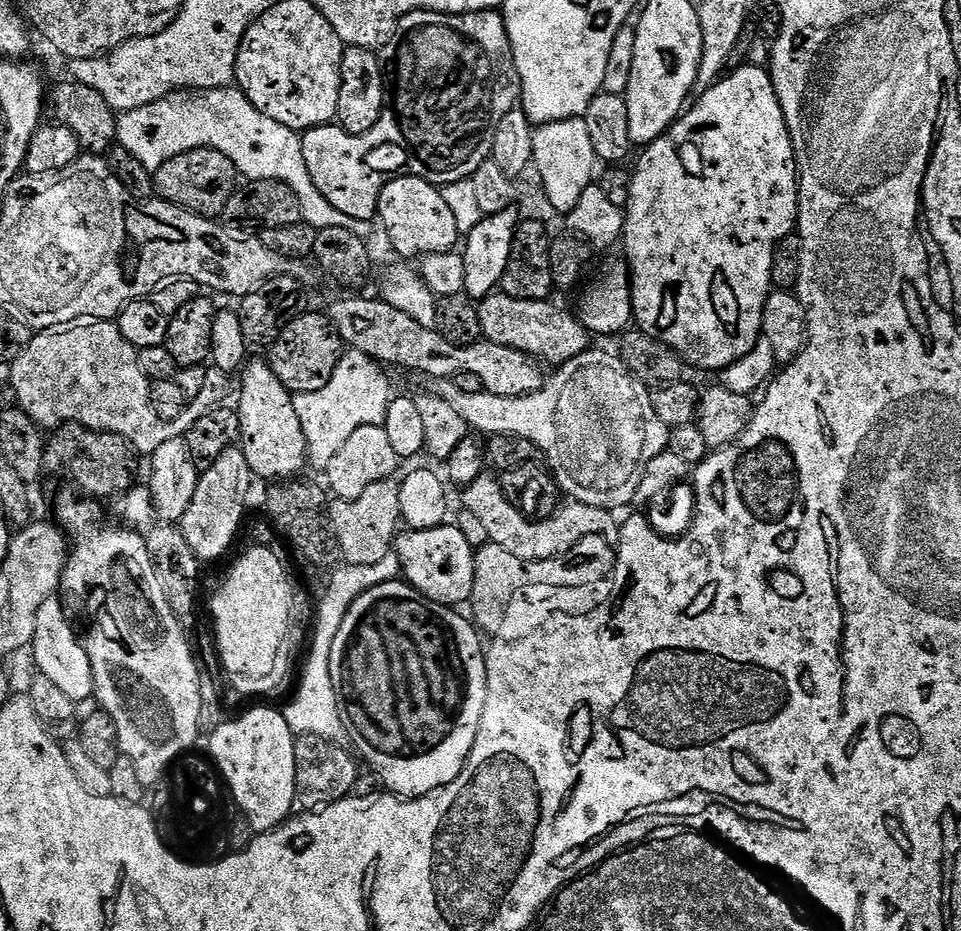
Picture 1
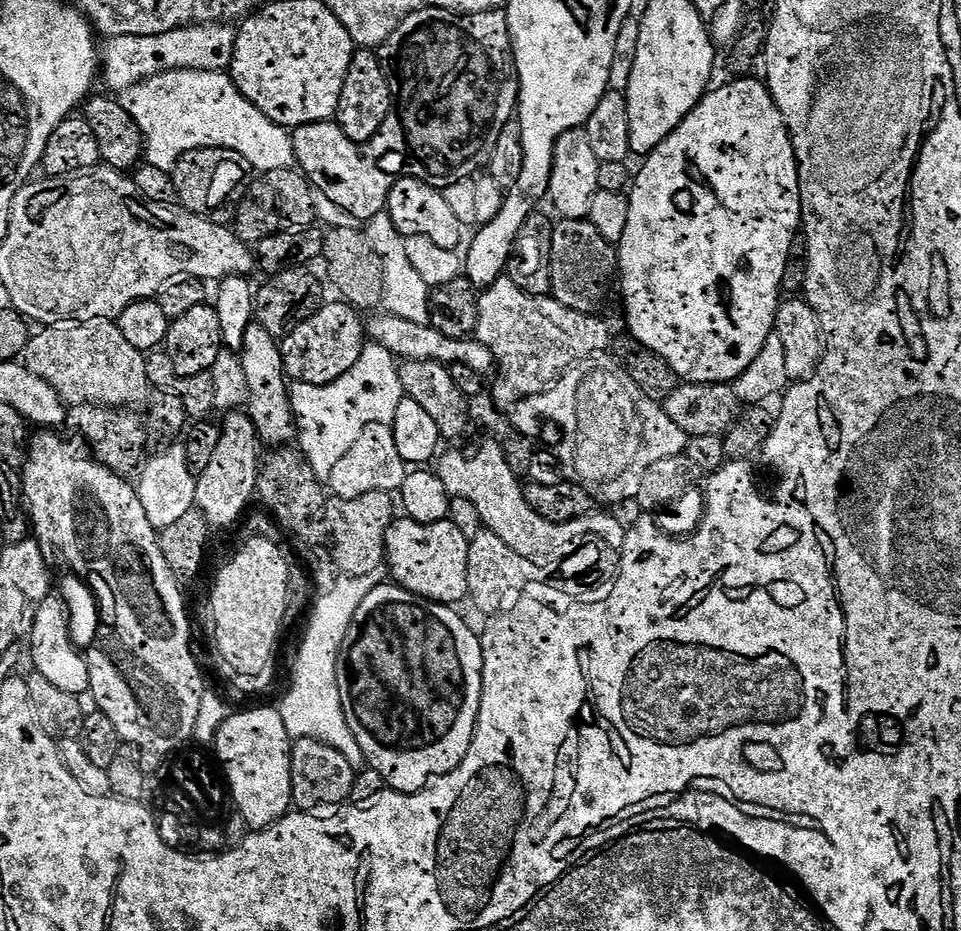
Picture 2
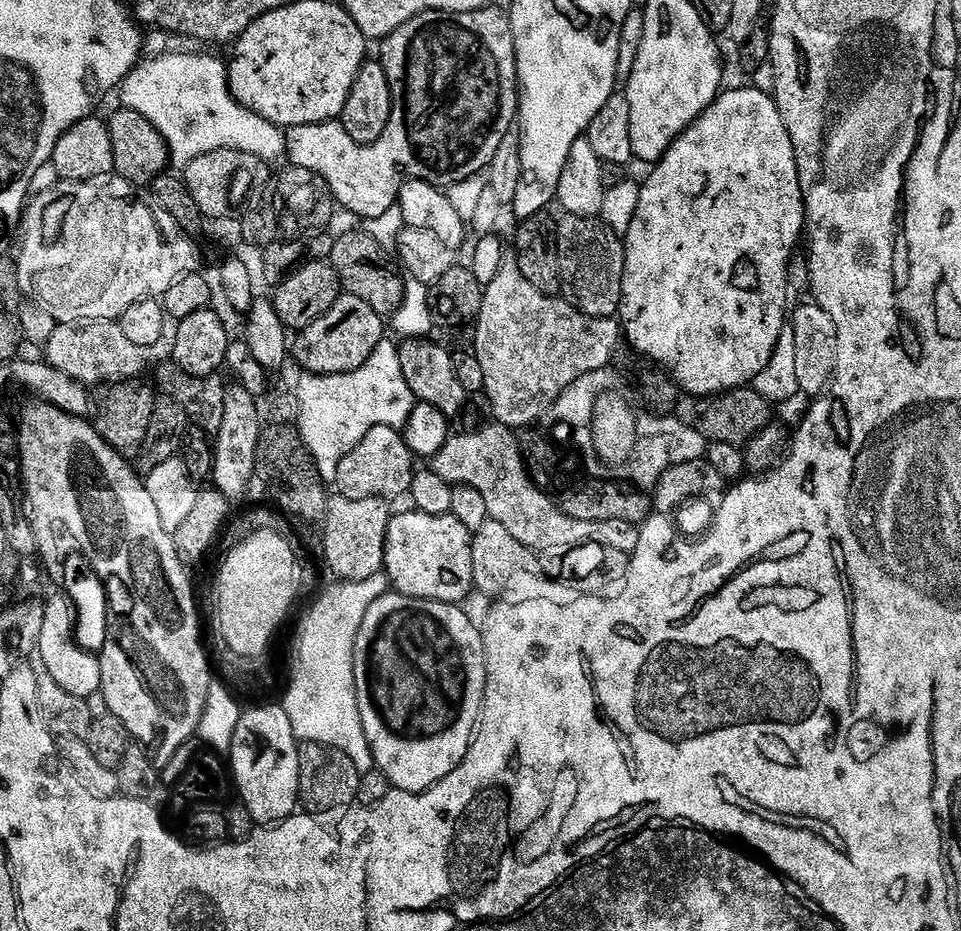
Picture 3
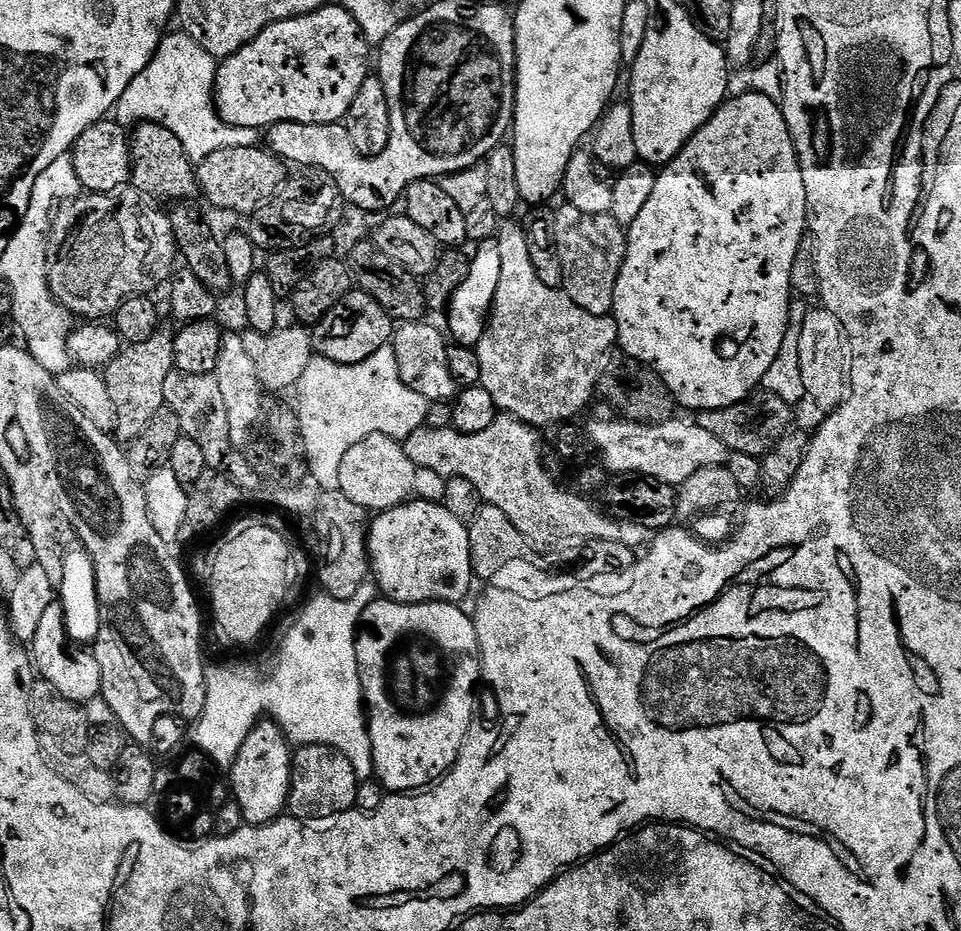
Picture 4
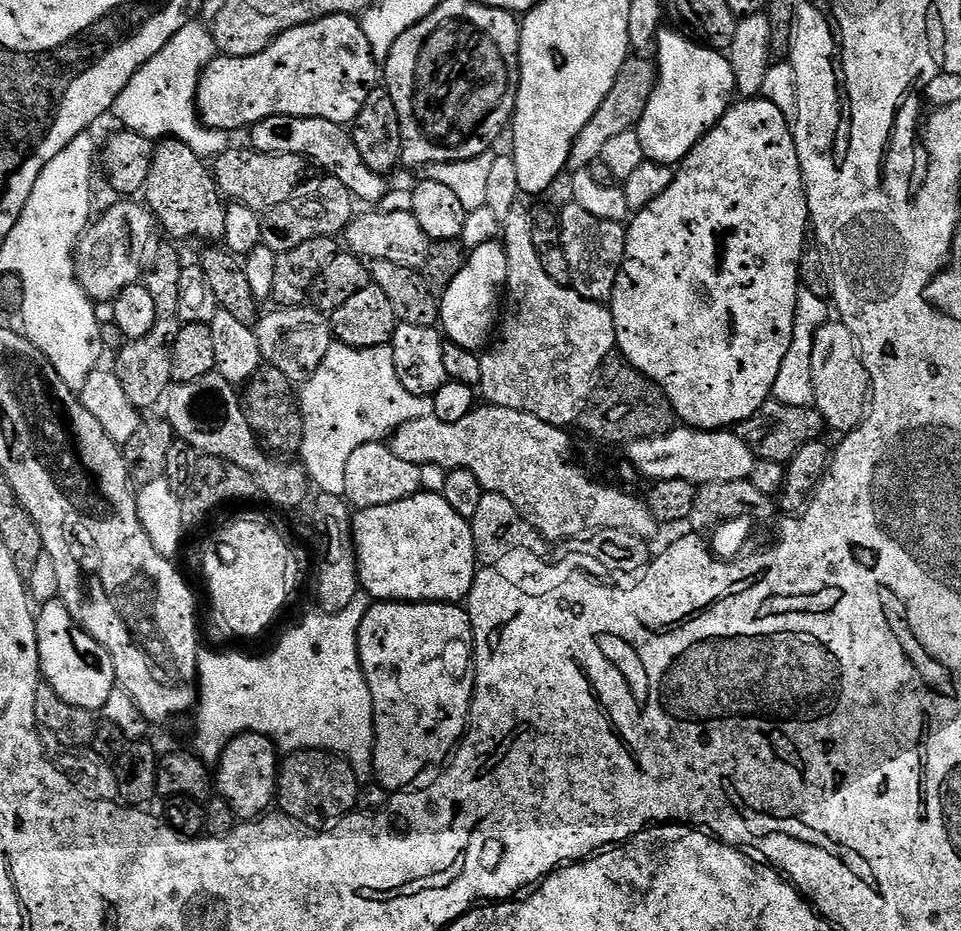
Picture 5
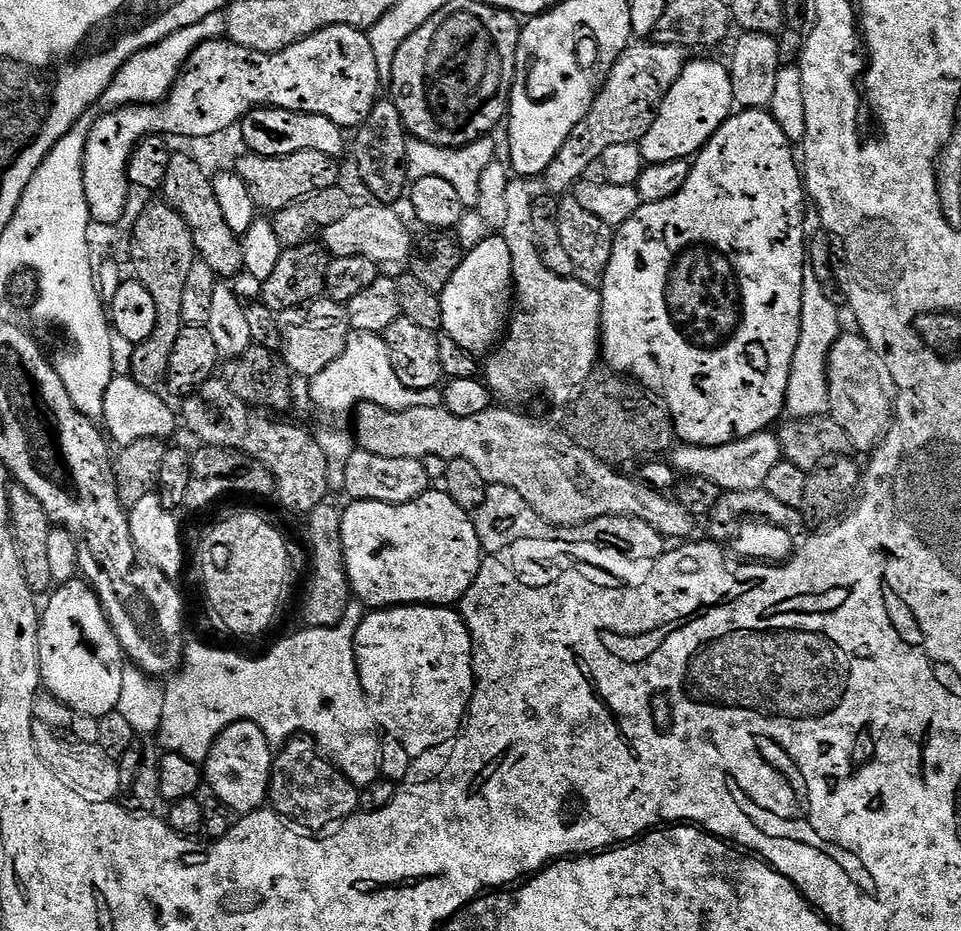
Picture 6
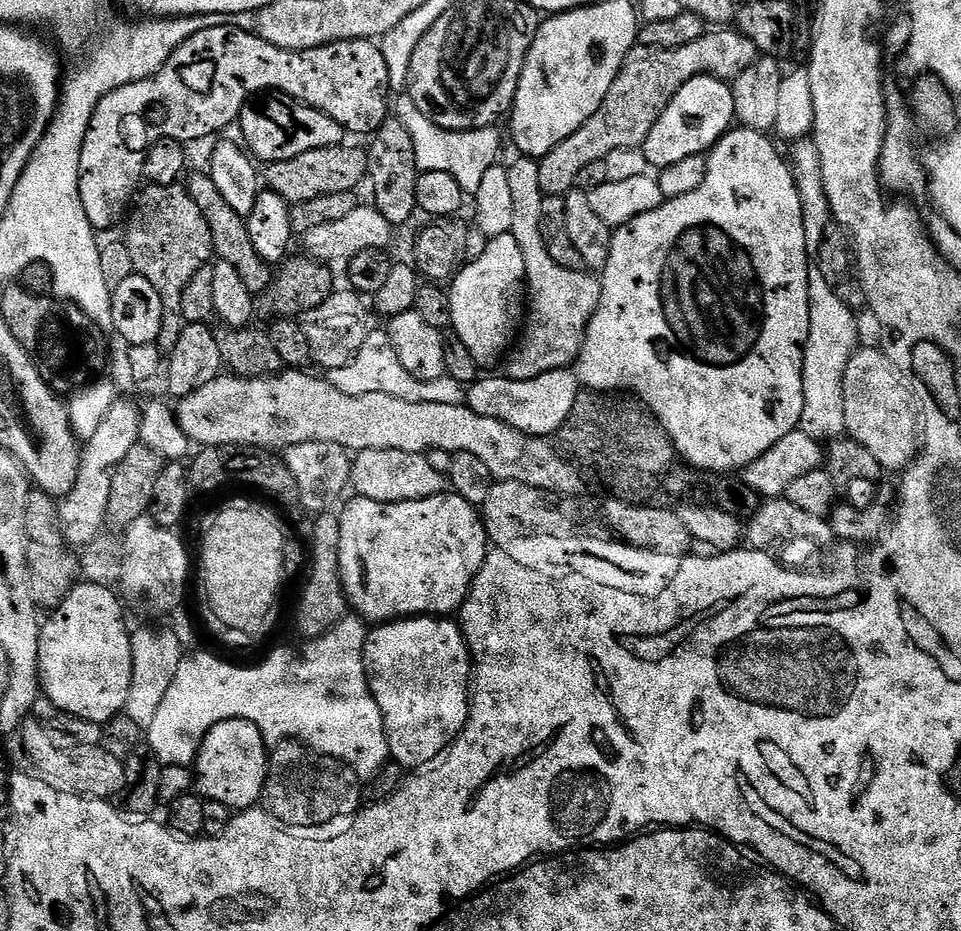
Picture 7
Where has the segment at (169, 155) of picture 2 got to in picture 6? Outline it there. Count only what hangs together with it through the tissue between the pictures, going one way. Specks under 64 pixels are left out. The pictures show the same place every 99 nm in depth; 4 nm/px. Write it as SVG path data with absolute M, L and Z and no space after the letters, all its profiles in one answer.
M215 12L202 18L202 22L194 22L194 26L186 26L182 30L162 38L162 42L142 49L118 70L118 74L96 103L95 111L103 114L114 112L118 108L125 108L128 104L159 104L167 100L168 91L176 85L176 79L180 77L180 69L184 67L190 54L194 54L194 50L198 46L202 46L202 42L219 40L224 35L224 12Z

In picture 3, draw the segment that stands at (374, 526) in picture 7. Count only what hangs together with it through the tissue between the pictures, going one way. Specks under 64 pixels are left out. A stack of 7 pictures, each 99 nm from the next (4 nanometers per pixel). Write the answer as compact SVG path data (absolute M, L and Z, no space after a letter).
M409 510L401 516L393 515L388 521L386 530L386 544L384 546L384 572L391 587L402 596L413 596L419 600L437 600L443 604L459 605L460 600L468 596L468 591L473 591L471 544L472 535L451 514L435 516L425 512Z

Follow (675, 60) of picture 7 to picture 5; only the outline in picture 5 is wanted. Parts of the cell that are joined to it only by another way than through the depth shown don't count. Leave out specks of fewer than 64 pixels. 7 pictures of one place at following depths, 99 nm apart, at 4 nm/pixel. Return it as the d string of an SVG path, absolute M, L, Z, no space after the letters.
M630 58L624 63L610 94L606 94L606 98L602 102L602 106L598 106L594 118L590 118L590 122L586 122L586 126L582 126L578 138L574 138L568 158L569 169L587 169L588 165L600 158L602 146L606 146L606 142L610 138L615 138L616 135L623 132L633 131L640 123L642 114L646 110L646 102L650 100L652 87L656 84L655 63L651 59L640 59L644 58Z

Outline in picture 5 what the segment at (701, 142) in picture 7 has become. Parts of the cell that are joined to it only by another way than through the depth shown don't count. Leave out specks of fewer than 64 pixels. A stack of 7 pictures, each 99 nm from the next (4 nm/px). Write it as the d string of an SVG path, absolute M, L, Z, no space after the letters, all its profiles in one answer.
M672 26L661 27L657 32L655 52L656 84L652 87L650 100L646 102L646 110L642 114L640 123L634 130L642 142L645 161L676 166L688 157L690 150L694 150L697 142L724 117L725 112L733 103L736 92L734 70L723 51L708 48L705 44L698 44Z

